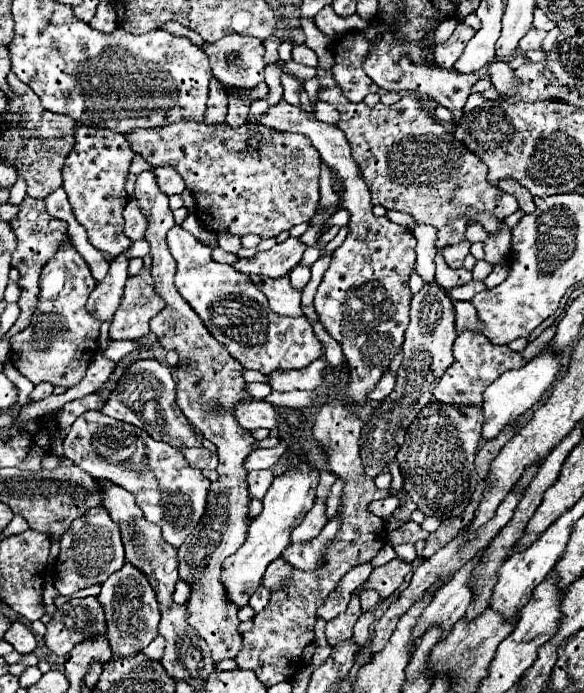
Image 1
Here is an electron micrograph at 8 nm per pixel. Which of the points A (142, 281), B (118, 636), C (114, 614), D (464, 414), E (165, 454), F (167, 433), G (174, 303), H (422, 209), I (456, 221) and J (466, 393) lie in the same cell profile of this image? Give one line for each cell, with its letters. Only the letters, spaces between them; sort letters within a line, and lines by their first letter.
A
B C
D
E
F
G
H I
J

